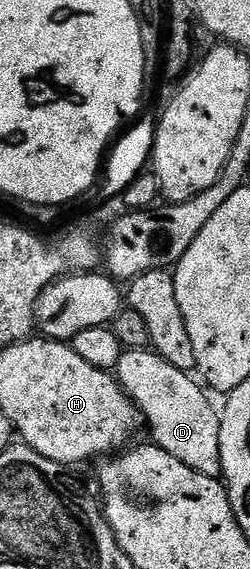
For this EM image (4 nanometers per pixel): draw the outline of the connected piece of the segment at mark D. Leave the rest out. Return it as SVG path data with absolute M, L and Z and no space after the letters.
M127 349L124 350L121 361L115 366L114 374L120 385L123 386L123 392L138 407L145 427L151 430L151 435L155 438L152 439L154 446L169 453L169 457L177 457L177 461L181 461L181 465L189 465L189 469L193 469L205 477L219 479L222 476L221 411L218 406L214 407L211 404L210 397L212 398L212 396L198 382L195 384L188 372L177 369L177 365L169 365L169 361L162 359L153 349L142 351Z

